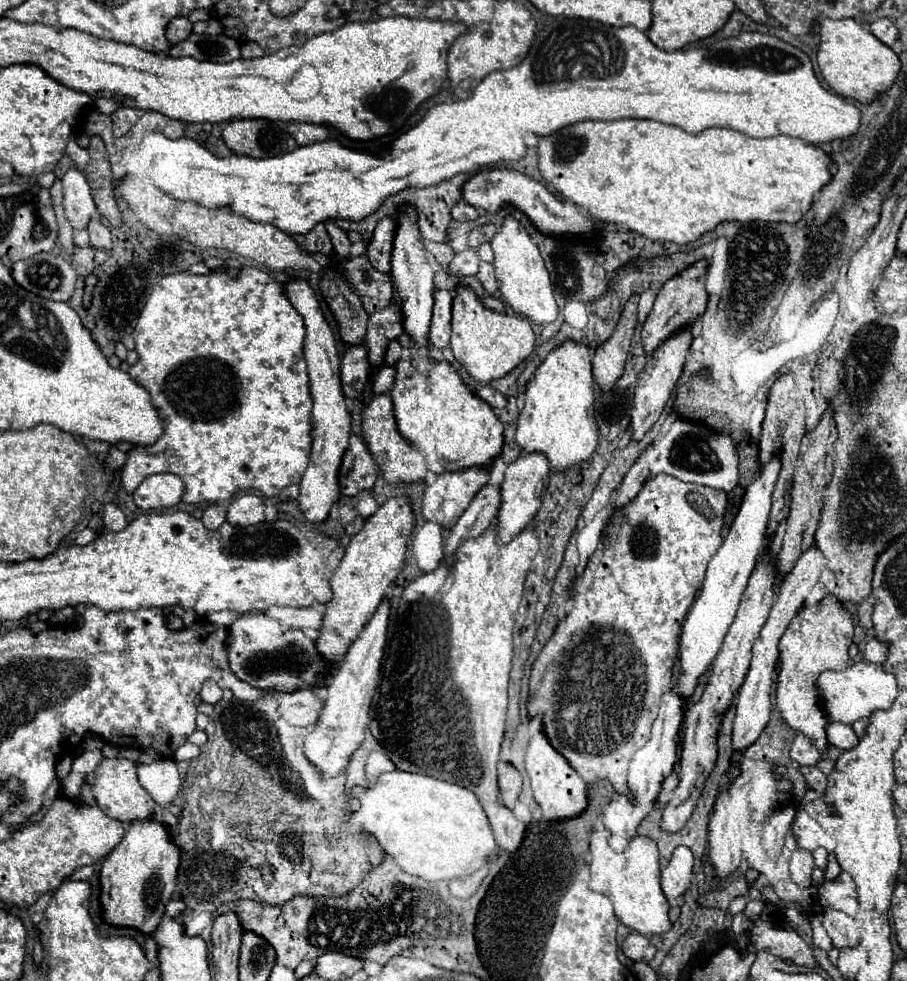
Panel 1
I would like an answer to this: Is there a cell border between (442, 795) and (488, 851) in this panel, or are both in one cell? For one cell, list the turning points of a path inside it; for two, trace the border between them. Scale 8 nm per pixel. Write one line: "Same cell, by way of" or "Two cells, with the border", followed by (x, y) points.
Same cell, by way of (467, 822)

